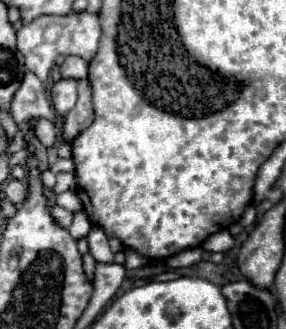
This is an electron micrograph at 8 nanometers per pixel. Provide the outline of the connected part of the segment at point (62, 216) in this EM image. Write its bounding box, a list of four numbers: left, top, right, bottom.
[51,205,75,227]

